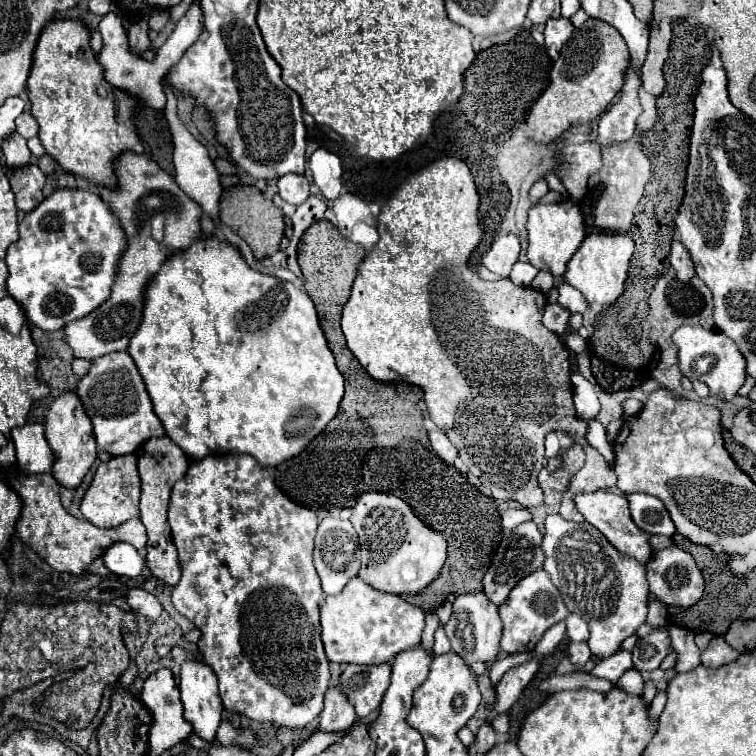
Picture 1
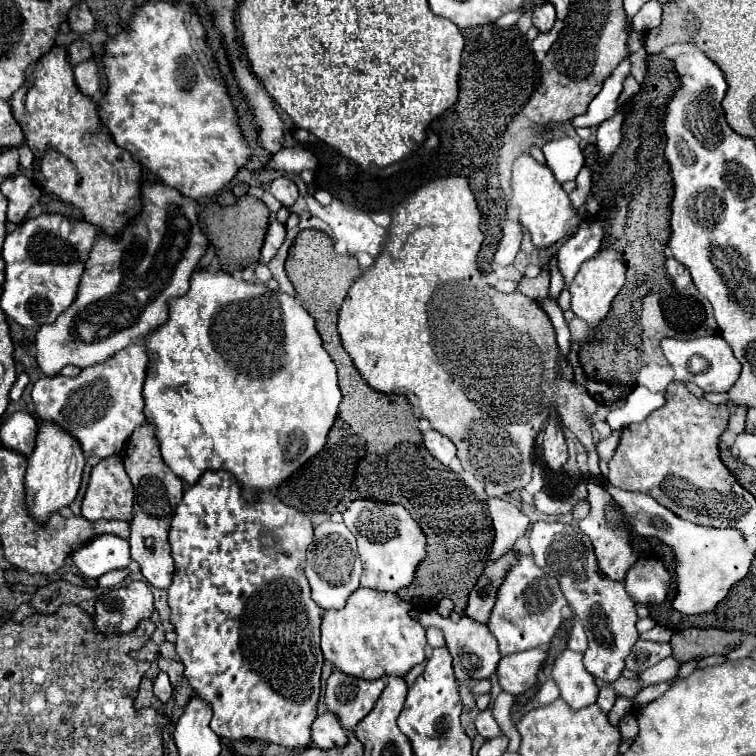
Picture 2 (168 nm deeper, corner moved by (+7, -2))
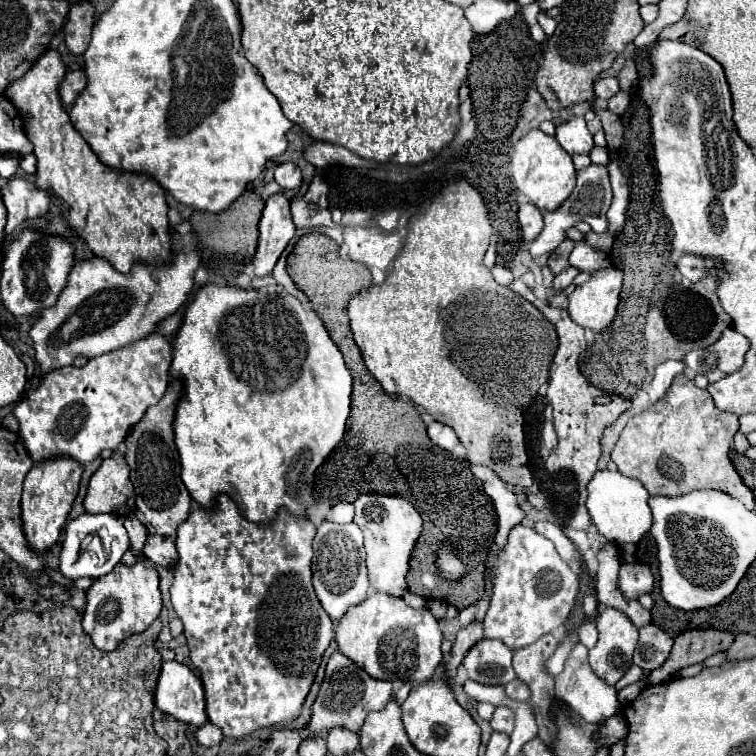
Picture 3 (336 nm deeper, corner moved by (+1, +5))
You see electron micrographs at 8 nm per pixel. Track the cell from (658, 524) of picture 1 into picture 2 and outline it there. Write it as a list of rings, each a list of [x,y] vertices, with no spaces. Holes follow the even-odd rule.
[[[605,486],[607,492],[623,506],[625,514],[629,516],[629,524],[639,536],[645,538],[659,538],[667,546],[675,550],[677,556],[677,596],[673,600],[673,608],[683,614],[701,614],[711,612],[729,592],[729,588],[747,576],[753,556],[747,550],[747,542],[743,536],[733,528],[703,528],[681,520],[671,510],[655,502],[647,494],[627,492],[613,486]]]

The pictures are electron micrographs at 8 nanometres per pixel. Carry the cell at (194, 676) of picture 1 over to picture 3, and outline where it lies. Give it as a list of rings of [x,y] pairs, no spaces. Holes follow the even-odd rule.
[[[207,723],[207,725],[203,725],[203,727],[197,729],[197,739],[199,739],[199,743],[203,747],[211,747],[211,745],[217,745],[223,739],[223,733],[221,733],[219,727]]]

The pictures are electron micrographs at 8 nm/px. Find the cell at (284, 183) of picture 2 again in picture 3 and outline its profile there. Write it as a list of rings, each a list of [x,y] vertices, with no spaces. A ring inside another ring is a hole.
[[[281,163],[275,167],[275,181],[283,189],[299,189],[301,187],[301,169],[295,163]]]

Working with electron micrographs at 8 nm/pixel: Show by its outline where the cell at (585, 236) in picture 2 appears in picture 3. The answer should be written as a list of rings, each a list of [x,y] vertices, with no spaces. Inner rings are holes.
[[[591,163],[585,169],[577,171],[577,185],[573,189],[573,193],[569,195],[569,201],[565,201],[565,205],[561,205],[561,209],[555,209],[553,213],[547,213],[547,221],[545,227],[541,231],[541,235],[535,239],[535,243],[529,243],[529,251],[531,255],[543,255],[543,253],[551,253],[555,251],[565,239],[567,239],[567,231],[571,227],[575,227],[577,221],[587,221],[591,225],[591,229],[595,233],[607,233],[607,209],[611,205],[611,183],[609,183],[609,171],[607,165],[595,165]]]

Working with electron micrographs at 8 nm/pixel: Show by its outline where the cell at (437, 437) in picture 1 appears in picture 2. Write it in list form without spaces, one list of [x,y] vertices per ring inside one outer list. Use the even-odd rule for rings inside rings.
[[[437,430],[425,432],[423,438],[425,438],[427,450],[429,450],[441,464],[449,466],[449,462],[455,458],[455,446],[453,446],[453,442],[451,442],[447,436],[439,434]]]

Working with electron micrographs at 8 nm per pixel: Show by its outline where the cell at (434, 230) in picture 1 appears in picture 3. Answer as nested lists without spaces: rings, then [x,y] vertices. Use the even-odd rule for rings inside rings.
[[[467,181],[443,187],[433,199],[433,205],[427,205],[411,217],[403,251],[397,255],[385,283],[371,285],[357,293],[347,309],[355,343],[363,353],[367,369],[385,393],[409,397],[417,407],[423,407],[433,415],[435,421],[451,425],[467,449],[467,459],[471,463],[487,465],[503,481],[527,489],[533,485],[527,457],[515,461],[509,459],[509,443],[525,443],[523,425],[507,425],[511,419],[507,413],[511,411],[495,411],[495,403],[497,409],[513,409],[513,419],[523,423],[523,409],[531,405],[539,387],[547,381],[549,365],[559,341],[553,325],[539,313],[539,309],[509,287],[499,285],[485,267],[483,257],[493,232],[481,195]]]

